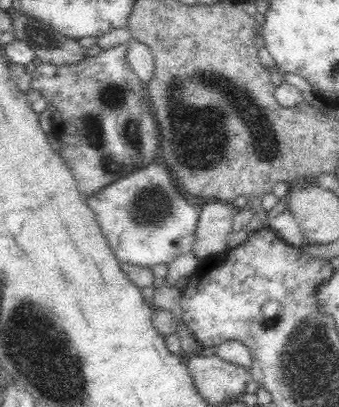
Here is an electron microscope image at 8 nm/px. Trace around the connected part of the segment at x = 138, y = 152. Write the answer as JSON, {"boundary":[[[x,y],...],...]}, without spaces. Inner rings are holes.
{"boundary":[[[126,43],[118,44],[109,49],[103,49],[98,55],[86,57],[85,60],[71,65],[54,65],[53,63],[41,63],[36,66],[32,73],[31,92],[37,92],[53,110],[53,128],[51,134],[61,143],[60,157],[64,164],[71,169],[73,177],[77,181],[79,191],[83,196],[92,195],[94,192],[100,191],[104,186],[111,184],[113,181],[123,178],[123,176],[131,175],[131,172],[139,170],[141,166],[147,166],[151,162],[155,162],[157,156],[157,146],[159,146],[159,138],[157,138],[157,122],[154,119],[151,106],[149,105],[149,97],[146,84],[141,83],[139,77],[129,66],[126,57]]]}

